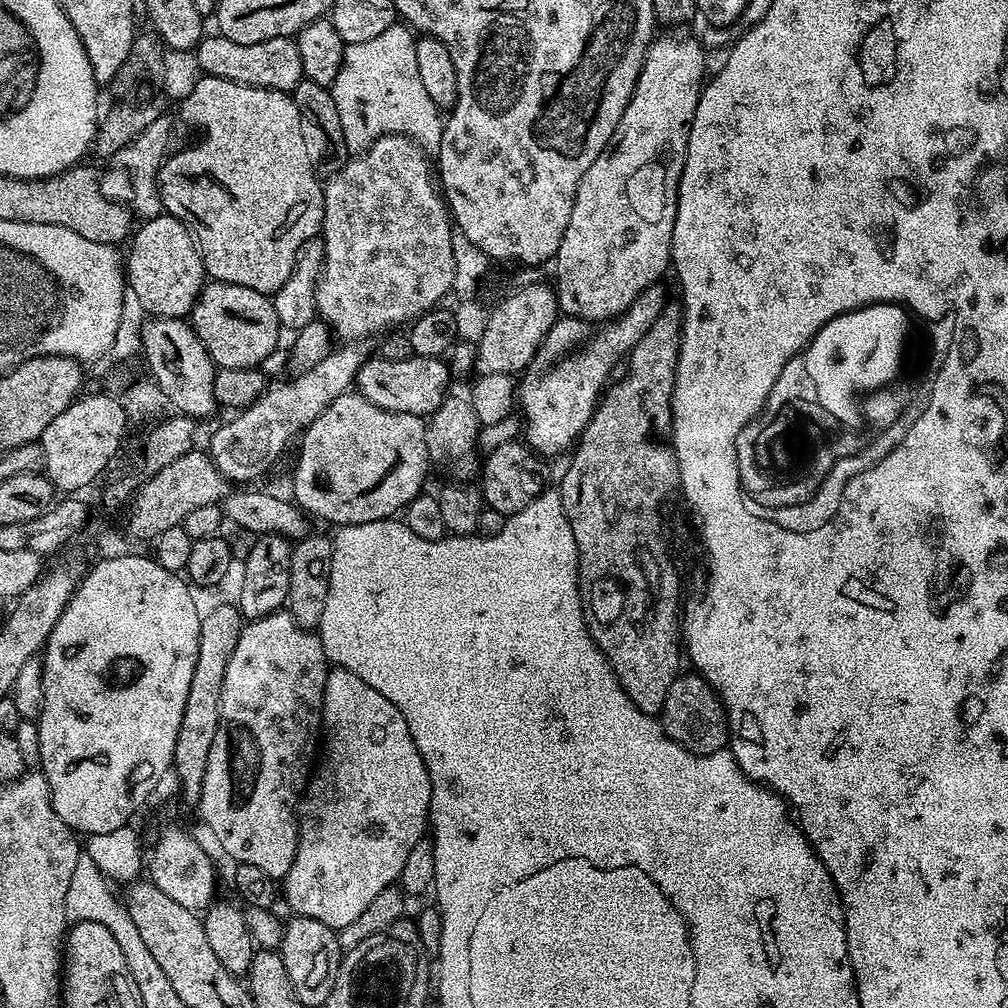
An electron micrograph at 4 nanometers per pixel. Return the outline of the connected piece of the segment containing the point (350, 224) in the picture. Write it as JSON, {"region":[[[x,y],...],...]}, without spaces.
{"region":[[[380,136],[367,150],[353,155],[337,172],[331,173],[323,185],[324,217],[322,218],[322,243],[324,245],[324,264],[320,267],[320,279],[316,281],[315,311],[319,319],[328,325],[340,342],[364,342],[375,332],[395,329],[400,323],[411,321],[429,308],[437,307],[440,300],[452,288],[454,278],[454,250],[452,249],[453,221],[446,207],[446,201],[438,191],[437,181],[434,179],[434,168],[429,157],[419,144],[415,144],[409,136]]]}

